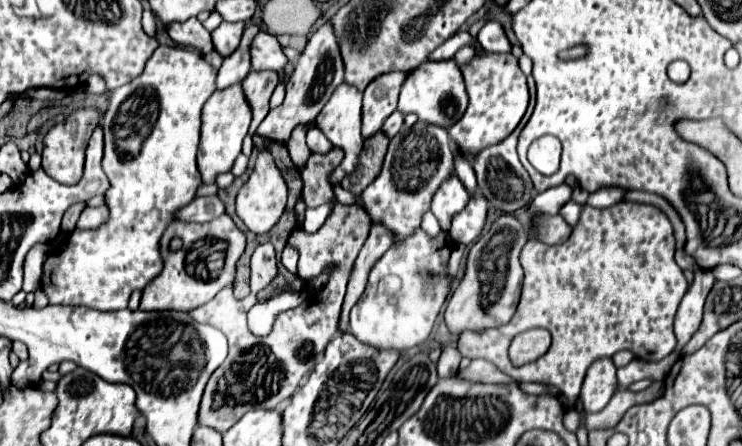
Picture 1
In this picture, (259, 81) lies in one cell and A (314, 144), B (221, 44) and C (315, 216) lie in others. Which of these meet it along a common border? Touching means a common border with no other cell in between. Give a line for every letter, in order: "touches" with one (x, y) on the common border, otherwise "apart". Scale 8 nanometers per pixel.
A: apart
B: apart
C: apart

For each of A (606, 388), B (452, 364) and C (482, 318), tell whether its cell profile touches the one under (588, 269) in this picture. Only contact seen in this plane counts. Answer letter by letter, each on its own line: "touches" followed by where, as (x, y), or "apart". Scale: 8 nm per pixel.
A: touches (588, 369)
B: touches (459, 350)
C: touches (517, 302)

